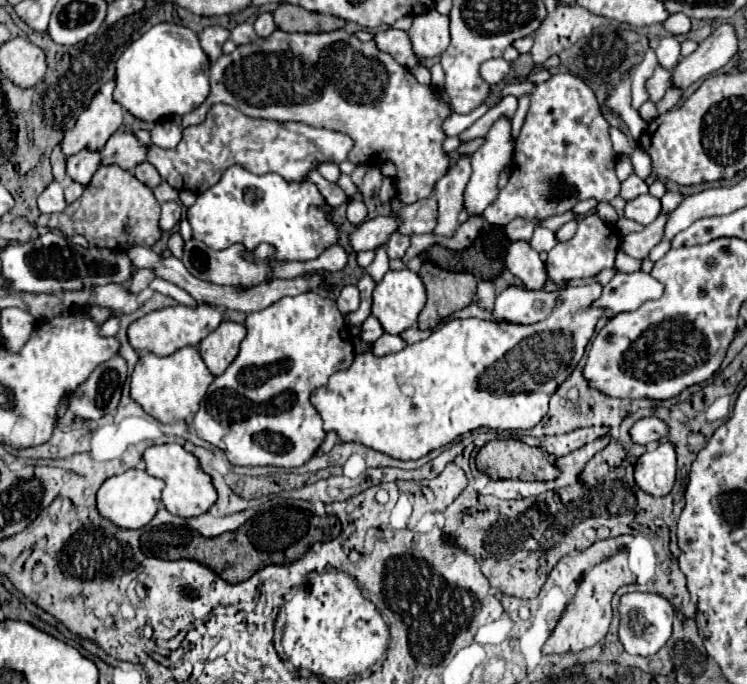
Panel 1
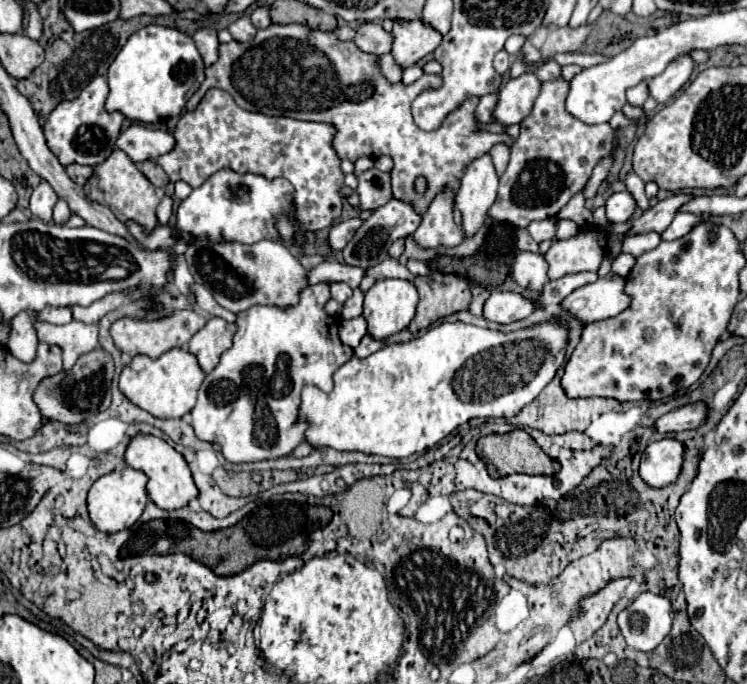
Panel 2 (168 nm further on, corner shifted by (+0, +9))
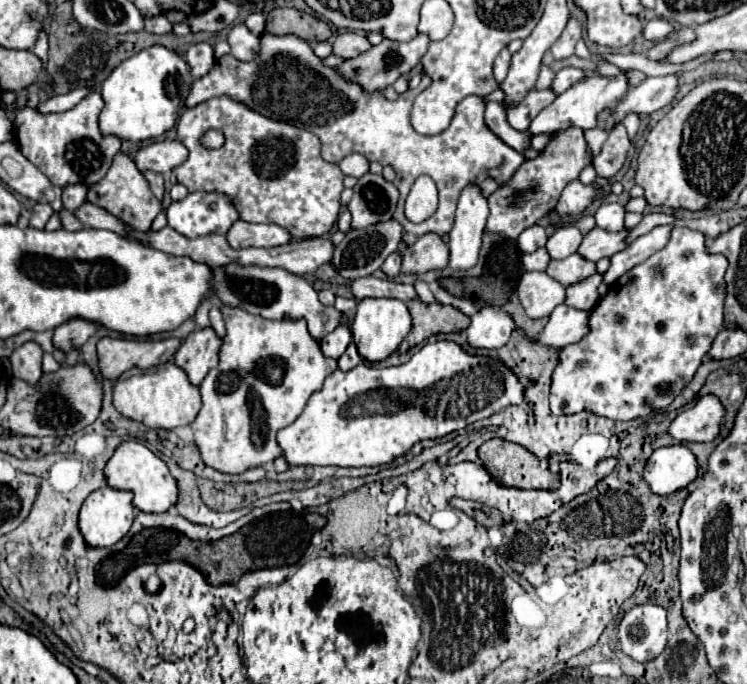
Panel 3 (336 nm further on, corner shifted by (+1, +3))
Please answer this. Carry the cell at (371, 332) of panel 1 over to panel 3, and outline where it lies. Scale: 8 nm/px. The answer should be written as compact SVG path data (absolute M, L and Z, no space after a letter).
M339 326L339 328L335 328L333 332L329 332L321 342L319 342L319 346L321 346L321 352L327 356L327 358L339 358L343 352L345 352L345 348L347 348L347 344L351 342L353 338L351 338L351 330L347 328L347 326Z

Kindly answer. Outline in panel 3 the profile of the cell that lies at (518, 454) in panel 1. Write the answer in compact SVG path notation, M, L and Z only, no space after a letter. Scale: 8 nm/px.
M487 440L485 444L479 446L479 458L491 478L503 486L513 486L513 488L523 488L523 490L557 490L560 486L558 474L551 474L547 464L539 460L535 454L531 454L527 448L507 442L507 440Z

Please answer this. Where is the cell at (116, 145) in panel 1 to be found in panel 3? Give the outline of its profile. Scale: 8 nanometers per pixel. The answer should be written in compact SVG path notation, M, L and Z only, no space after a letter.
M179 140L153 142L147 148L141 148L133 158L141 172L153 170L159 174L169 174L173 168L187 160L189 152Z

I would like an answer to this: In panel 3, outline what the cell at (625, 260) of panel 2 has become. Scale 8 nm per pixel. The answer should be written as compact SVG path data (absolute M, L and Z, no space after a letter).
M601 274L589 276L579 284L571 284L571 288L565 290L565 304L577 310L589 310L589 306L579 306L579 304L591 304L591 294L597 294L599 284L601 284Z

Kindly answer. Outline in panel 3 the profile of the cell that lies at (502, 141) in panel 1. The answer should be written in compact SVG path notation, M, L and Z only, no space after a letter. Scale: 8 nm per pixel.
M471 184L463 190L455 214L453 230L449 232L449 268L451 270L469 270L477 264L481 250L481 236L489 216L487 198L481 190Z

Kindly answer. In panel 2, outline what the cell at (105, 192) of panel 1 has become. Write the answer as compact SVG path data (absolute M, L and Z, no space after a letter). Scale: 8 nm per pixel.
M114 150L100 166L94 168L92 178L84 184L84 194L88 194L88 198L92 198L98 204L108 204L116 214L116 218L122 222L128 222L128 220L140 222L144 230L152 230L152 226L158 224L154 214L156 206L160 204L156 188L122 150Z

